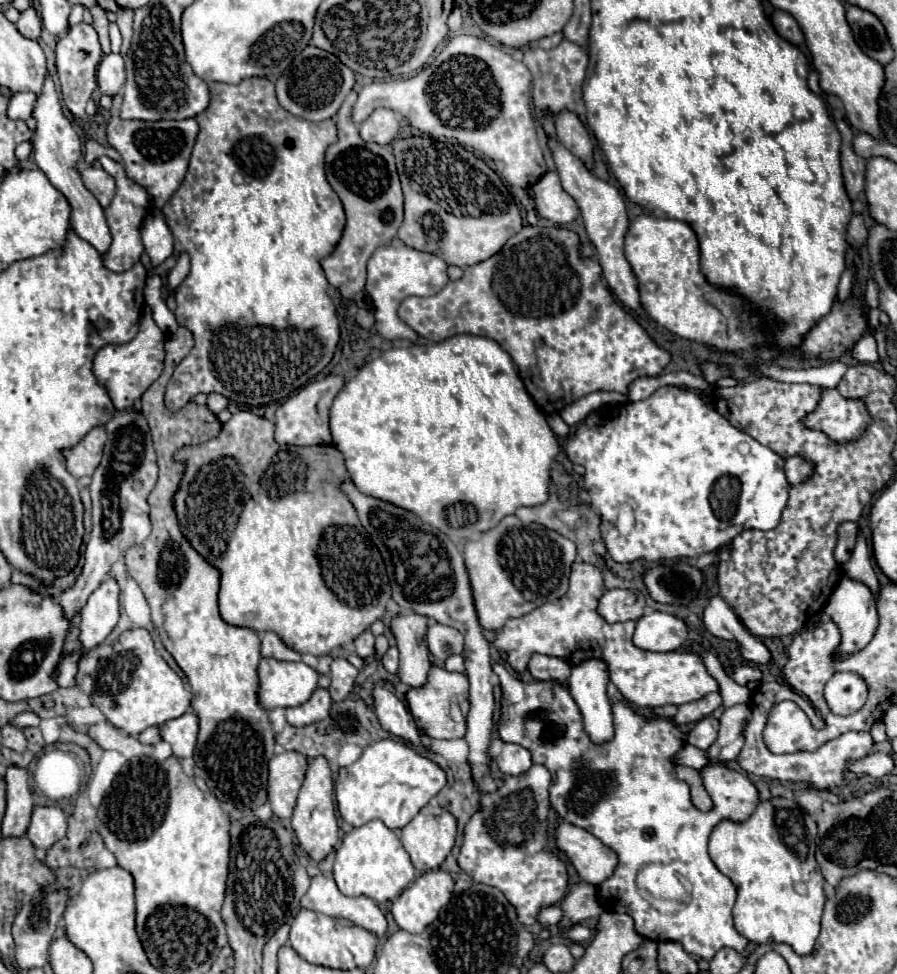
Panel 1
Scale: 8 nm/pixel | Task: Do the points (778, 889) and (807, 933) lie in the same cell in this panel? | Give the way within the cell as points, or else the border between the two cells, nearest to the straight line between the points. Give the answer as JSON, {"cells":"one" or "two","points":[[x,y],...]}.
{"cells":"one","points":[[804,933]]}

